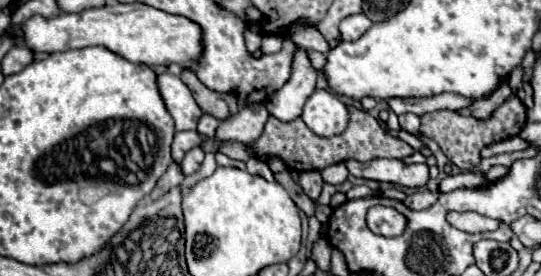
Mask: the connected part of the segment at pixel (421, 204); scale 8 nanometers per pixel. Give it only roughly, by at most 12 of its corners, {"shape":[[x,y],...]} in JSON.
{"shape":[[420,189],[404,199],[406,207],[428,209],[438,199],[436,191]]}

